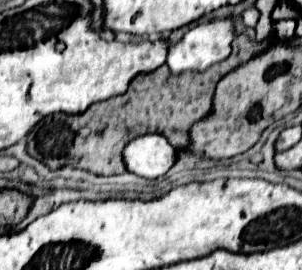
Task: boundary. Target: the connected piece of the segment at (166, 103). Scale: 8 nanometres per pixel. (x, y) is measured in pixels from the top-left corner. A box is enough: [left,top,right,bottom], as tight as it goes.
[27,34,277,174]

